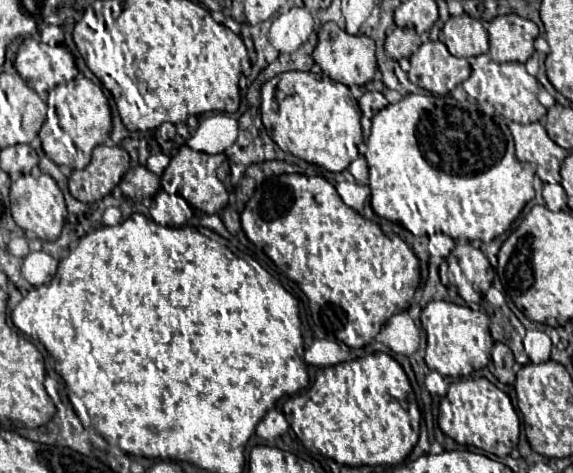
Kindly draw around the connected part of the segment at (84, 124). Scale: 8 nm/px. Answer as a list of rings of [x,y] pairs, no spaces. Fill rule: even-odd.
[[[75,78],[48,93],[46,120],[39,132],[43,151],[55,164],[83,169],[91,160],[93,148],[103,144],[111,132],[111,110],[101,86],[89,78]],[[73,138],[73,140],[71,140]]]

